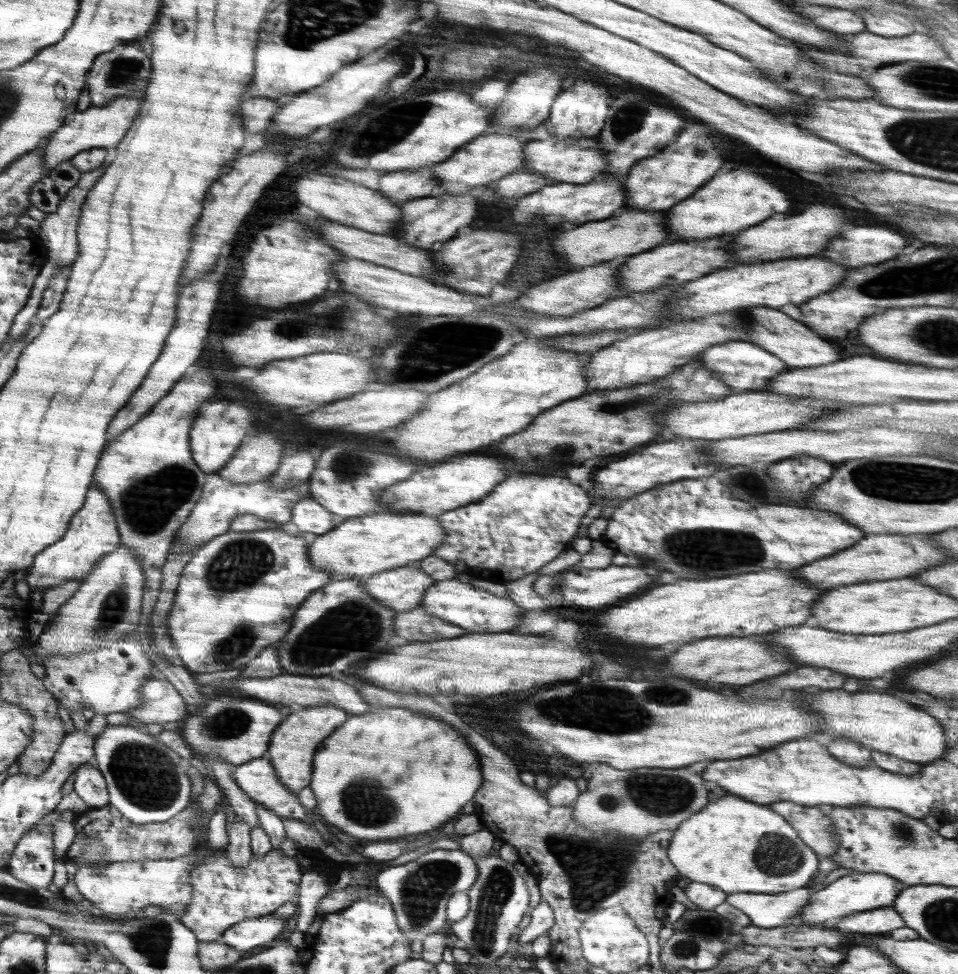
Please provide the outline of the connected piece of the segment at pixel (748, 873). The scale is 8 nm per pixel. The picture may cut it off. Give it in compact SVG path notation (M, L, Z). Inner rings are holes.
M724 796L693 814L673 832L667 855L681 876L730 893L778 894L806 887L820 862L781 814L738 796Z

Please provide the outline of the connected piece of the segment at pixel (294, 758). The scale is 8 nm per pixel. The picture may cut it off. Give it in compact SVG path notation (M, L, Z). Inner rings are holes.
M332 704L314 705L287 716L286 721L273 733L269 744L270 763L276 768L281 781L295 793L309 786L313 778L313 759L317 755L317 750L326 737L331 735L330 732L334 732L336 726L344 724L346 718L348 712L342 708L336 708Z

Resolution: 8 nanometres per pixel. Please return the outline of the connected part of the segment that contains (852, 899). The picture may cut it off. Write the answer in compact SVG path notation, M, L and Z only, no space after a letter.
M853 871L846 876L840 877L834 882L828 884L825 888L814 892L808 904L798 912L796 918L790 922L808 922L808 924L820 924L830 918L842 918L852 912L872 910L878 907L890 907L890 904L896 900L896 894L900 894L906 886L888 876L888 874L858 873Z

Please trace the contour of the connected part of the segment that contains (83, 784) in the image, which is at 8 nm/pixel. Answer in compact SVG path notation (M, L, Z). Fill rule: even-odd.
M90 761L77 770L71 787L88 804L89 810L101 809L111 803L107 778L95 761Z

